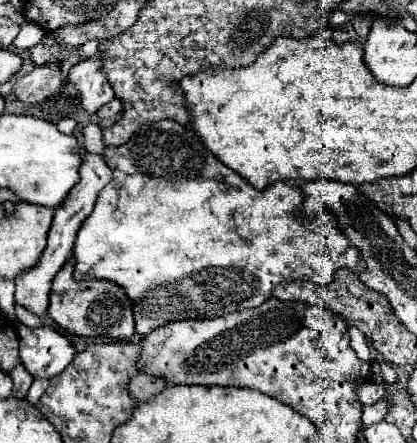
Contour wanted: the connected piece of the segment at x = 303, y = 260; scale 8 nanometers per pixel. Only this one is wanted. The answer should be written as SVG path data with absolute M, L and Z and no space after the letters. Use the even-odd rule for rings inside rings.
M166 119L166 121L160 121L156 125L150 123L150 125L140 127L126 145L122 145L122 147L106 147L104 159L110 165L114 175L112 175L112 181L100 191L100 197L96 201L94 211L88 215L88 219L80 227L80 239L76 237L76 243L74 243L74 257L76 257L74 275L76 275L76 279L94 279L94 277L96 279L112 279L114 283L124 287L128 297L134 301L136 333L140 333L140 335L148 335L156 327L172 323L172 321L214 319L214 317L220 317L224 313L234 313L234 311L258 307L266 299L272 297L276 285L280 285L280 283L288 283L288 281L296 281L296 279L310 279L310 281L314 281L318 285L328 285L328 283L332 283L332 279L334 279L338 269L350 269L354 273L360 273L366 267L366 263L362 261L360 251L348 243L348 239L344 237L342 231L338 231L336 215L332 211L322 211L310 221L306 221L302 217L304 215L302 213L304 193L302 193L302 189L296 183L292 183L292 181L276 181L270 187L266 187L264 191L254 189L250 183L246 183L246 179L242 179L238 173L234 173L224 163L220 163L202 145L198 135L194 131L190 131L190 127L184 127L184 125L176 123L176 121Z

